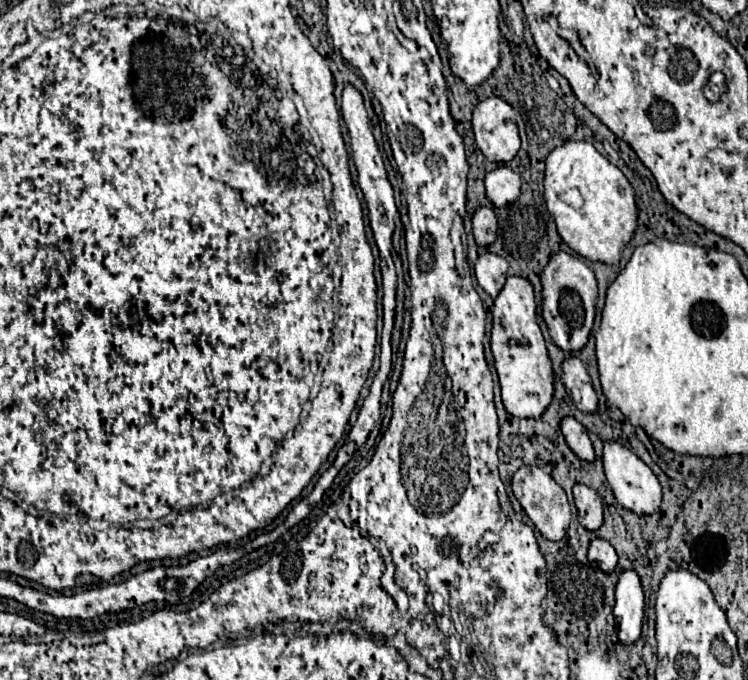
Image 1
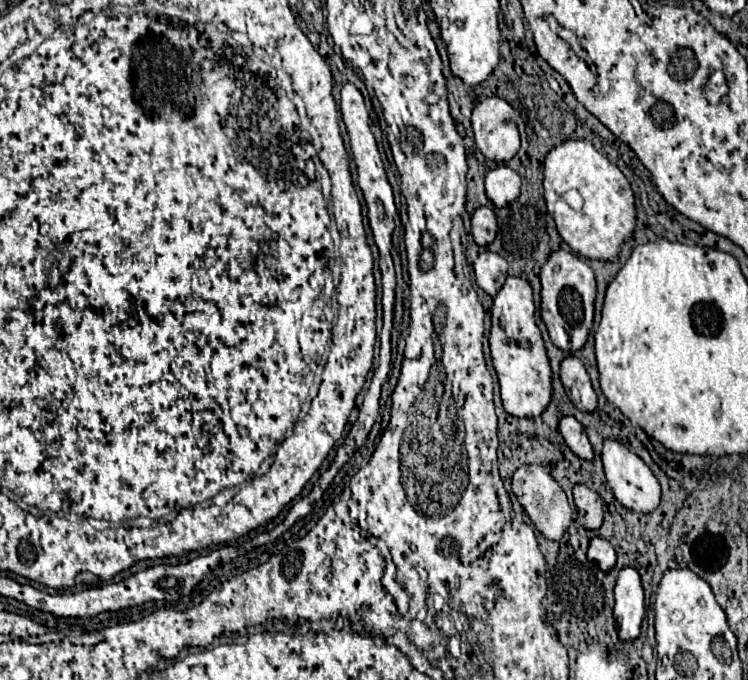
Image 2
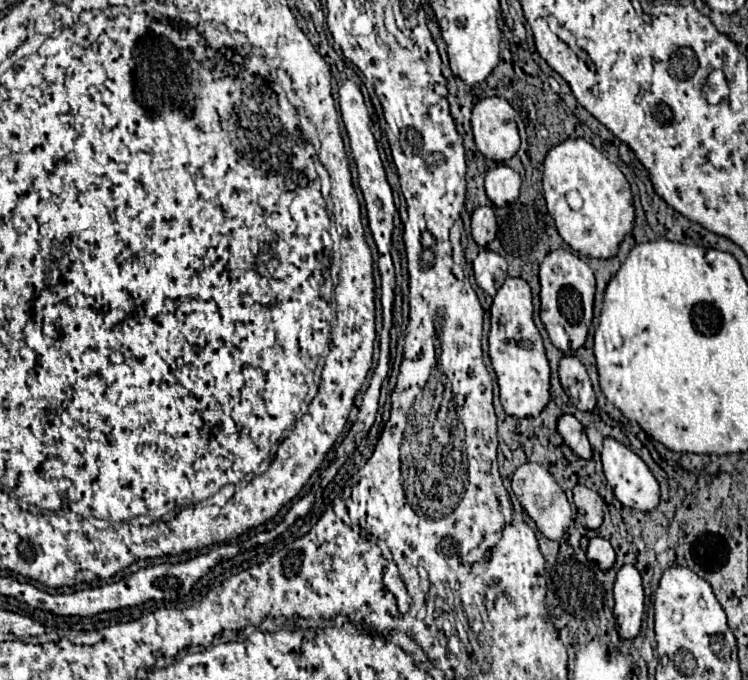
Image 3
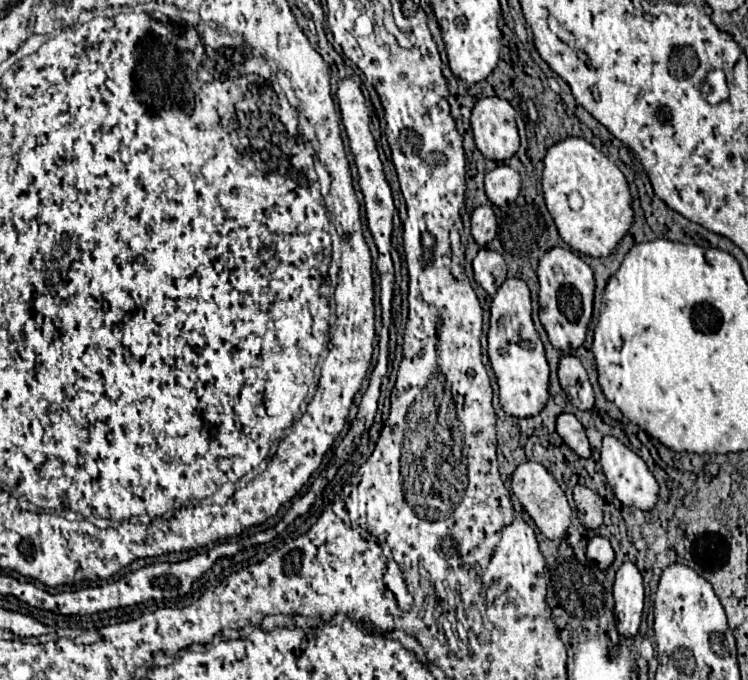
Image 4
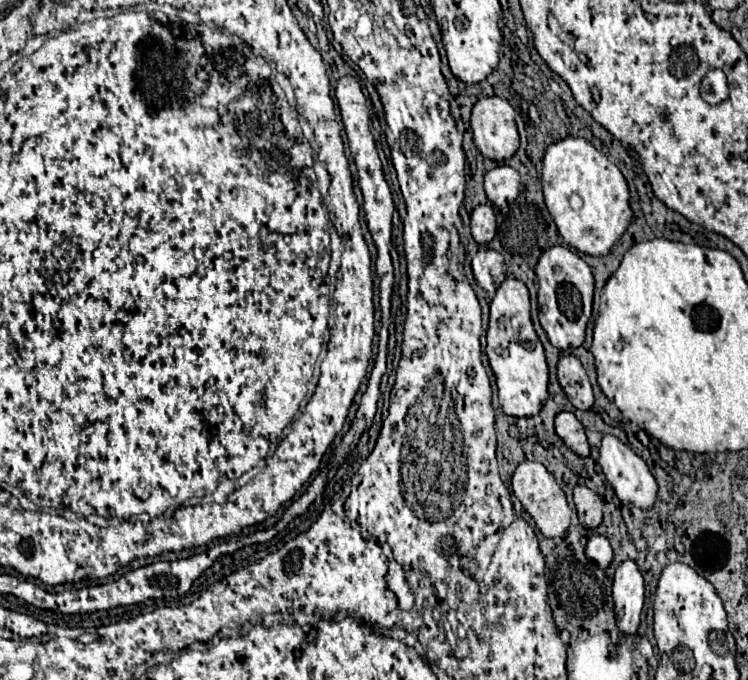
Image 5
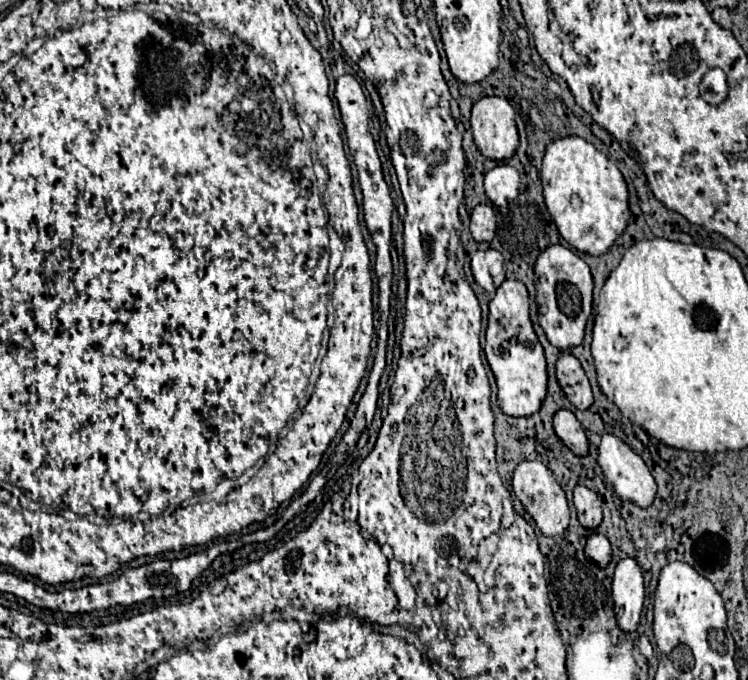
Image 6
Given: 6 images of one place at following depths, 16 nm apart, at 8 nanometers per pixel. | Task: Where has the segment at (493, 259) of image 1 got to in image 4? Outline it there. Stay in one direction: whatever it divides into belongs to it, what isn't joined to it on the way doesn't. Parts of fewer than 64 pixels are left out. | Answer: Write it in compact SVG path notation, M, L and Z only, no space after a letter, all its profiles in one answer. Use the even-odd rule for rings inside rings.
M482 248L476 258L472 260L472 270L478 286L482 286L490 296L496 294L496 290L506 280L506 262L504 258L488 248Z

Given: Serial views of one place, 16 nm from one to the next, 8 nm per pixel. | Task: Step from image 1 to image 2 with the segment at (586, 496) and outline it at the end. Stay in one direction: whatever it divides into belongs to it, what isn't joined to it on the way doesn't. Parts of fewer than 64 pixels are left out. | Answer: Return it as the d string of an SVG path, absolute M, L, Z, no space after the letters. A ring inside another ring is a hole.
M584 484L574 486L574 504L578 508L578 522L588 530L598 530L602 526L602 498L586 488Z

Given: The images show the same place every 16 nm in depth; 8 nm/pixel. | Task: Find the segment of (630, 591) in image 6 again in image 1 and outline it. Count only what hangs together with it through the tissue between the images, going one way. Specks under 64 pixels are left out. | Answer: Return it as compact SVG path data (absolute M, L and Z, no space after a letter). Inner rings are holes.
M626 568L618 576L614 616L618 624L618 638L622 644L638 640L644 620L644 592L636 570Z

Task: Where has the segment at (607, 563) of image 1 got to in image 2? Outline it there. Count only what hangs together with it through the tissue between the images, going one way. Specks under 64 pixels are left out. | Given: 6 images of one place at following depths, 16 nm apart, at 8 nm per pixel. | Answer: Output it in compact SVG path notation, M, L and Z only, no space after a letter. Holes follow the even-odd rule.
M592 538L590 546L588 546L588 560L596 562L600 570L610 570L616 564L616 552L612 548L612 544L604 538Z

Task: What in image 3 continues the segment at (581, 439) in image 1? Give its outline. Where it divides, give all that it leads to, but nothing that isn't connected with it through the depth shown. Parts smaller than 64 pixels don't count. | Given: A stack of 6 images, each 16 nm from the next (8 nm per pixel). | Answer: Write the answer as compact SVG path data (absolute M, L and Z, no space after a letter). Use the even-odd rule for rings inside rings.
M564 414L558 418L558 434L564 438L564 442L580 456L580 458L592 458L592 448L588 444L584 426L572 416Z

